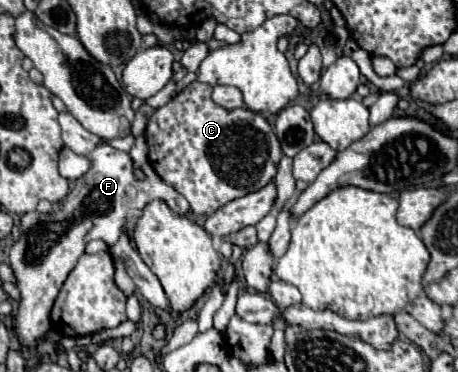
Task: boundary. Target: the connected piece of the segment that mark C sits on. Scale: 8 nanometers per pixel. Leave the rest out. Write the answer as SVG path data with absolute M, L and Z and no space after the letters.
M192 82L188 88L178 92L166 106L154 110L146 126L148 142L148 162L158 172L158 176L178 190L188 202L192 214L210 216L224 204L242 198L250 192L256 192L270 184L276 176L276 166L282 158L280 142L262 114L246 112L246 108L226 110L212 102L212 86L202 82Z

